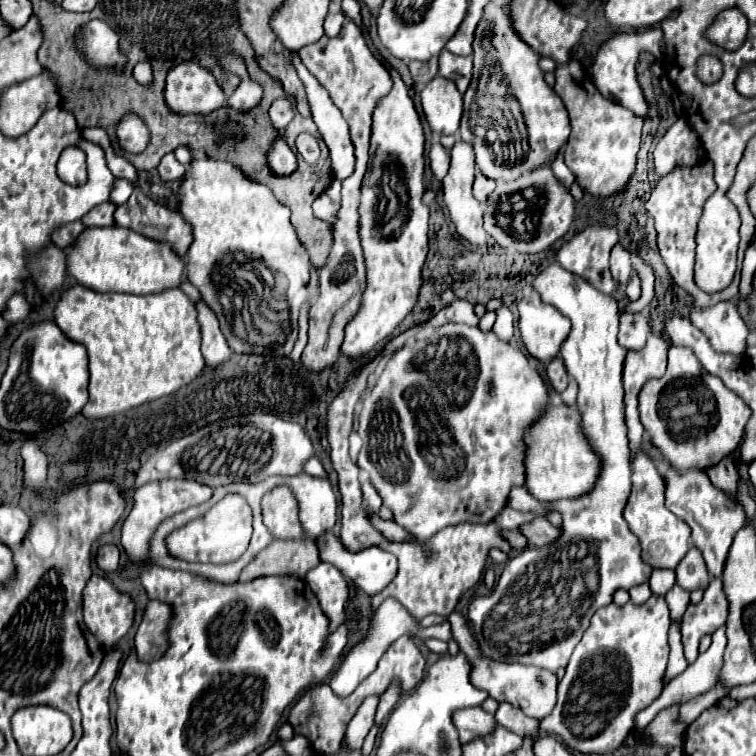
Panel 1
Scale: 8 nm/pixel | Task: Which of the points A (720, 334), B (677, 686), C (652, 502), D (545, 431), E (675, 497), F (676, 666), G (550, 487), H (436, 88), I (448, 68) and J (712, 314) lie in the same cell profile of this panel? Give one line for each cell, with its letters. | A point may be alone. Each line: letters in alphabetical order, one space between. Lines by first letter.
A J
B
C
D G
E
F
H
I

